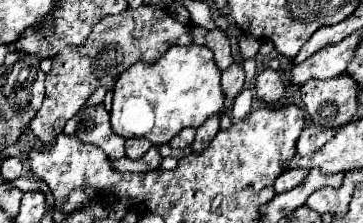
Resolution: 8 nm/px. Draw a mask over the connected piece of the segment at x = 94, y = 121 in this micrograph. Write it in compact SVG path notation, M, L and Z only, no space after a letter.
M85 105L79 109L79 123L75 135L89 145L101 147L109 159L121 159L125 155L125 139L115 135L109 125L109 113L101 105Z

